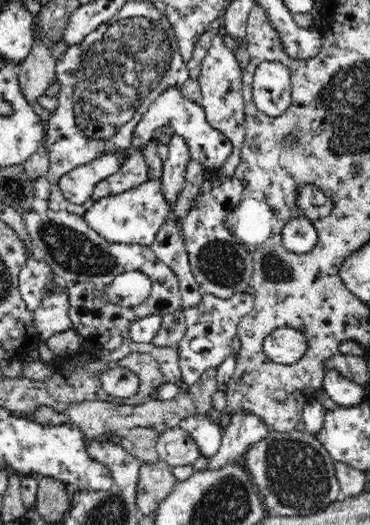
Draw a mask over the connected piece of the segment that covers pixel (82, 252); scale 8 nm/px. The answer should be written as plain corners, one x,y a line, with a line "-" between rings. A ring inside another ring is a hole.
47,210
45,213
26,211
23,216
29,233
30,246
36,258
45,260
56,277
67,286
69,316
72,329
80,340
95,341
103,349
120,348
130,339
131,326
148,316
165,316
181,310
182,295
175,272
165,265
150,246
109,242
92,228
81,216
69,211
-
141,272
152,281
152,293
142,306
121,307
107,302
104,289
120,273

